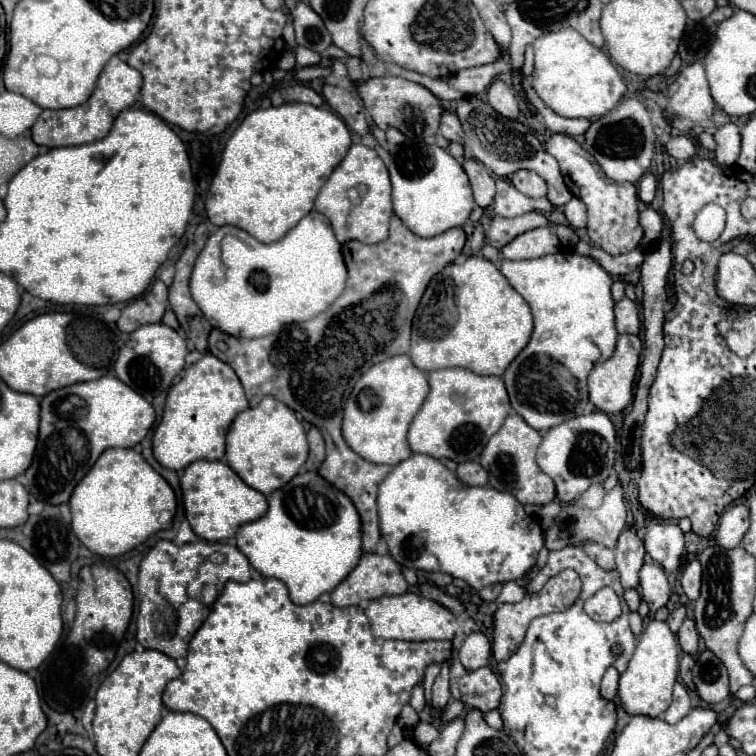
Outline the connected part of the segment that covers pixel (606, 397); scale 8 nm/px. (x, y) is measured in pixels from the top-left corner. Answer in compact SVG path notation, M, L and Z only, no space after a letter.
M619 335L617 349L607 361L599 361L593 371L589 373L588 396L589 401L596 409L601 409L605 413L617 413L629 405L633 399L633 381L639 365L639 355L641 355L641 339L637 335Z

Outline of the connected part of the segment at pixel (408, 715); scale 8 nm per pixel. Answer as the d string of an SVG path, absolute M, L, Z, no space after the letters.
M405 705L403 711L401 711L401 715L399 715L399 725L413 729L417 723L419 723L419 715L415 713L415 709L411 705Z

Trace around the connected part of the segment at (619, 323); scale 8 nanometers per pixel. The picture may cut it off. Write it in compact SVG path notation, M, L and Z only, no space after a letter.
M627 297L615 303L615 327L619 333L639 333L639 311Z

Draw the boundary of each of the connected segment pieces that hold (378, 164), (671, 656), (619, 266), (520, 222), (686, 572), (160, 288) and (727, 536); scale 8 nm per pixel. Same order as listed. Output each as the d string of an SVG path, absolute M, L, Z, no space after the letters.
M353 143L345 159L329 175L315 199L315 211L323 213L335 231L337 241L357 239L361 243L379 243L387 239L391 207L391 181L385 163L379 159L375 149L361 143Z
M651 619L639 637L637 649L629 661L629 667L619 677L619 699L621 707L631 715L647 715L661 717L667 711L667 703L671 703L673 685L679 673L679 658L681 651L665 621Z
M579 241L575 245L575 251L579 255L589 255L589 257L595 257L597 263L609 273L609 275L615 275L615 277L625 277L629 275L635 267L641 265L645 253L635 249L635 251L629 251L629 253L623 253L623 255L609 255L607 251L599 249L599 247L591 247L587 245L585 241Z
M531 211L531 213L519 215L519 217L511 217L511 219L493 217L493 221L489 225L489 231L487 231L487 239L495 249L503 249L517 235L521 235L521 233L525 233L529 229L541 227L541 225L547 225L547 219L539 211Z
M697 559L689 561L685 565L685 569L681 571L681 587L685 591L685 595L695 601L699 597L699 589L701 589L701 563Z
M157 281L151 291L130 301L123 308L123 315L117 321L117 327L124 333L135 331L139 325L161 321L167 309L167 287L163 281Z
M731 505L727 507L727 511L723 513L715 539L721 547L725 549L735 549L739 547L743 535L749 529L749 509L745 505Z

